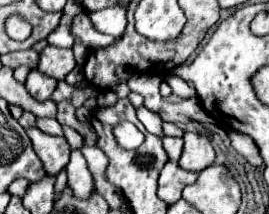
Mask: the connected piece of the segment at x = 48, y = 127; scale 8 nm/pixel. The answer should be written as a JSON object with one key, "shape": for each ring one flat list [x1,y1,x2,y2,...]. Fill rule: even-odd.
{"shape":[[38,119,38,129,48,135,62,135,62,125,56,119]]}

